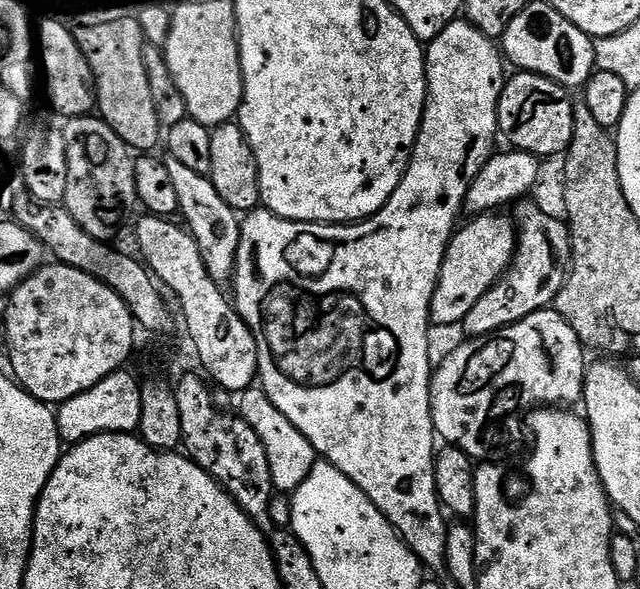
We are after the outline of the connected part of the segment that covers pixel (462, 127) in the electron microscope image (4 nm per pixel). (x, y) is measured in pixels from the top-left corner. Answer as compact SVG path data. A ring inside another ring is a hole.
M459 17L448 24L444 33L429 40L426 52L426 111L422 115L422 128L418 131L418 140L414 152L410 155L410 164L406 166L406 176L392 193L392 197L376 214L369 219L357 223L335 225L333 223L297 223L291 219L281 219L271 211L255 209L241 220L242 236L238 246L238 265L234 272L232 288L232 303L237 308L238 315L250 327L256 341L259 353L258 374L260 386L266 396L308 437L308 441L325 462L336 465L344 477L354 482L362 492L384 513L384 517L402 536L402 540L412 549L423 568L441 572L446 565L446 528L447 516L438 501L438 490L434 480L434 460L436 458L436 432L432 413L430 412L430 380L432 378L432 362L430 363L430 306L434 290L438 284L438 274L446 251L450 248L450 239L459 226L458 214L463 214L468 197L468 189L476 175L495 154L494 138L499 138L498 102L502 96L502 89L506 86L508 72L504 62L503 52L499 44L489 39L478 27Z

